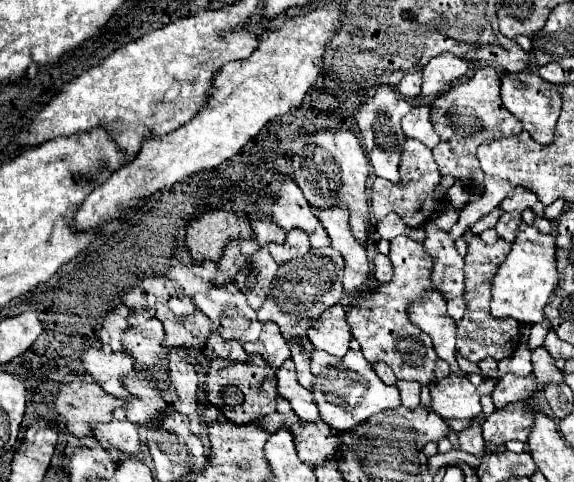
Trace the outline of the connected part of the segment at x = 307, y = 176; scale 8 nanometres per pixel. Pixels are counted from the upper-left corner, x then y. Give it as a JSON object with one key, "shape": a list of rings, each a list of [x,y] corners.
{"shape":[[[326,130],[326,132],[298,138],[298,142],[290,146],[290,154],[292,154],[292,170],[296,182],[300,182],[298,186],[304,192],[310,206],[322,210],[338,204],[350,210],[356,208],[358,212],[352,212],[352,224],[356,224],[356,240],[362,246],[368,246],[370,230],[372,230],[370,200],[366,194],[366,182],[370,178],[370,162],[366,160],[366,154],[358,138],[348,130],[338,130],[338,132]]]}

